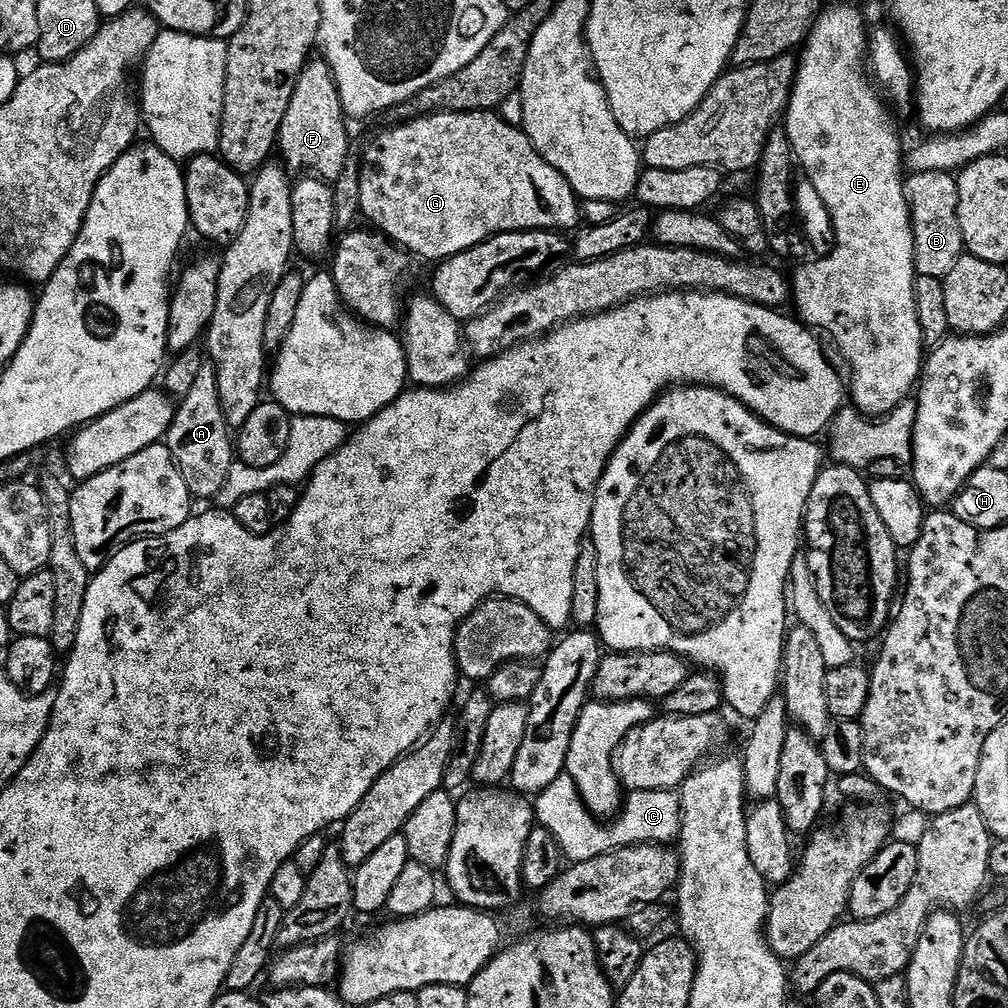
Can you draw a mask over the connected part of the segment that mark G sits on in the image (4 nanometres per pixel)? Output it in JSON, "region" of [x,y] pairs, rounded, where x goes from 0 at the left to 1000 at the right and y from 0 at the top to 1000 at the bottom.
{"region":[[[436,111],[430,115],[415,115],[412,119],[393,121],[382,131],[377,131],[369,139],[369,144],[359,154],[357,165],[357,180],[359,181],[359,204],[357,205],[360,217],[366,218],[372,229],[382,233],[390,242],[410,255],[418,254],[421,258],[436,260],[444,258],[450,252],[458,252],[479,238],[493,234],[499,230],[520,229],[568,229],[574,225],[577,215],[575,213],[575,198],[568,186],[562,177],[546,165],[533,151],[517,126],[503,123],[492,111]]]}

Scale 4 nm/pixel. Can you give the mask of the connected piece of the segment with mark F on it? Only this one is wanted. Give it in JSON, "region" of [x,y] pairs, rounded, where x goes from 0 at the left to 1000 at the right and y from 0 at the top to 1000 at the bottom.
{"region":[[[320,58],[307,59],[296,77],[296,85],[292,85],[292,97],[288,97],[288,105],[284,105],[284,117],[280,117],[276,140],[277,158],[287,172],[303,171],[332,181],[347,157],[344,122],[346,120],[341,113],[328,65]]]}

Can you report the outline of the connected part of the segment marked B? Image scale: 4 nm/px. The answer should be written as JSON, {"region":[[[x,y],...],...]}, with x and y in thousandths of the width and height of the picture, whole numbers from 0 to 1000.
{"region":[[[942,171],[906,172],[900,176],[897,188],[905,209],[907,228],[907,256],[910,274],[922,274],[936,278],[946,260],[957,253],[954,224],[950,220],[950,185],[948,175]]]}

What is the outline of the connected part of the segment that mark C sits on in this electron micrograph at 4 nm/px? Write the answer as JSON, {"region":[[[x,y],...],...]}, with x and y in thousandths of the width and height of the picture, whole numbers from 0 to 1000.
{"region":[[[561,768],[550,772],[550,776],[546,776],[546,780],[531,791],[530,810],[535,820],[546,823],[546,827],[554,831],[554,839],[558,839],[561,850],[576,857],[610,841],[625,841],[629,837],[666,838],[675,827],[675,791],[667,784],[623,786],[610,813],[600,815],[579,798],[571,773]]]}

